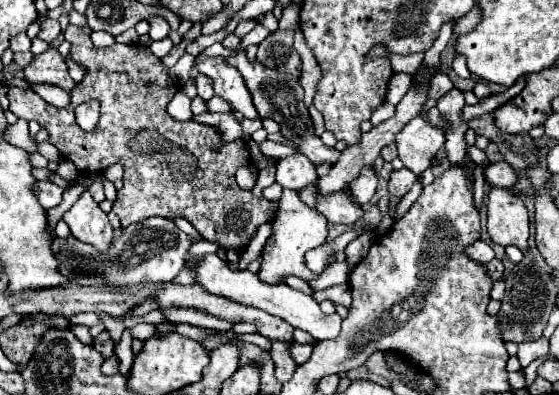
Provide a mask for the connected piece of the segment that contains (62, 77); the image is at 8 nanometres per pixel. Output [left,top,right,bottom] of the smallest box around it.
[24,47,76,91]

